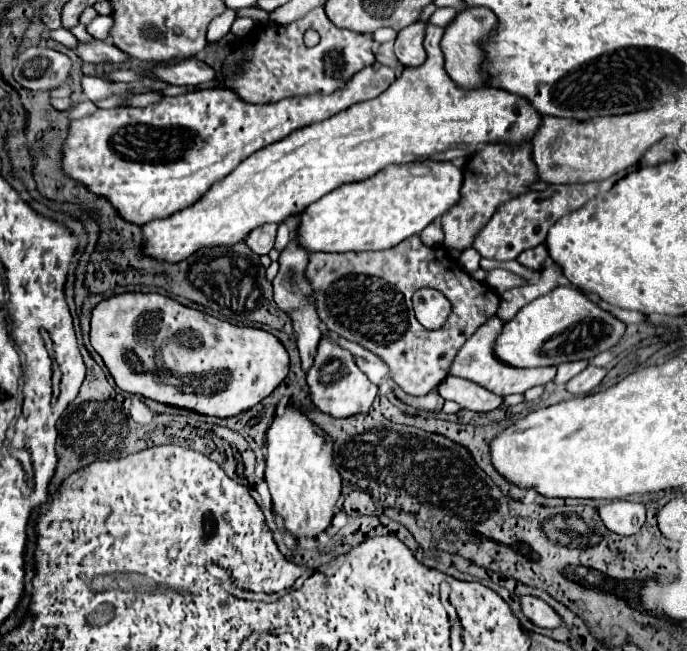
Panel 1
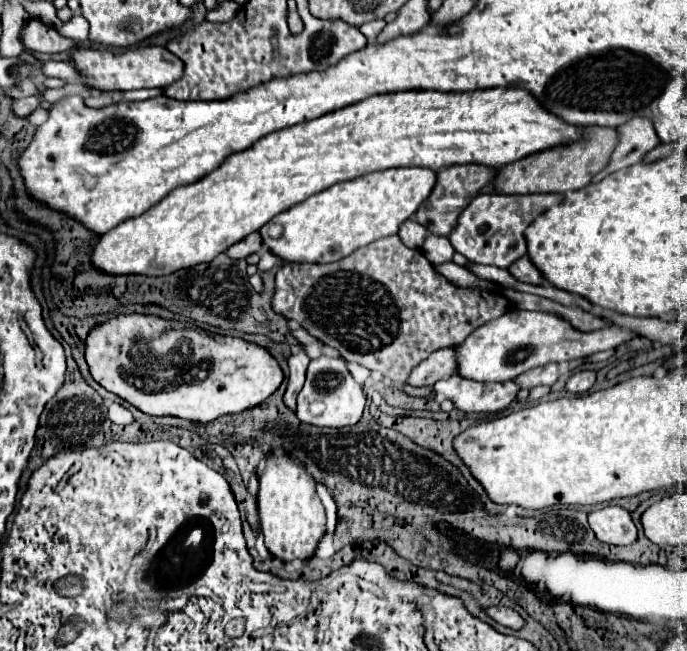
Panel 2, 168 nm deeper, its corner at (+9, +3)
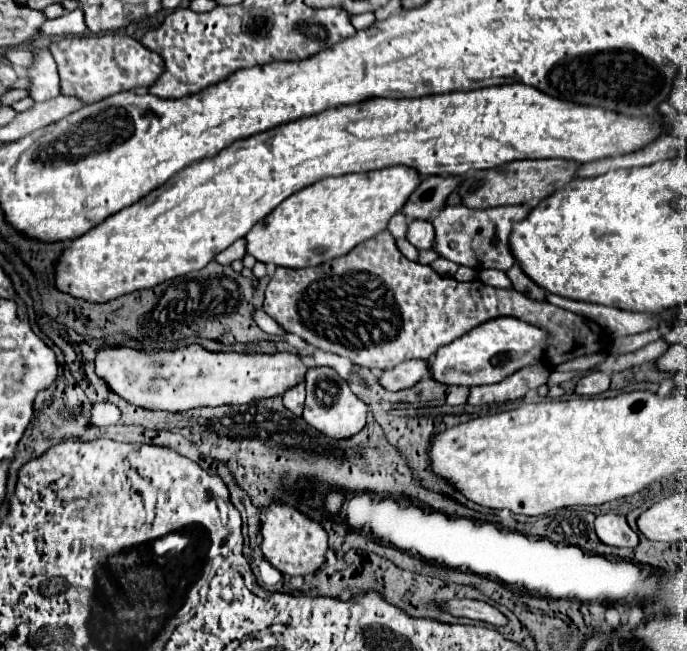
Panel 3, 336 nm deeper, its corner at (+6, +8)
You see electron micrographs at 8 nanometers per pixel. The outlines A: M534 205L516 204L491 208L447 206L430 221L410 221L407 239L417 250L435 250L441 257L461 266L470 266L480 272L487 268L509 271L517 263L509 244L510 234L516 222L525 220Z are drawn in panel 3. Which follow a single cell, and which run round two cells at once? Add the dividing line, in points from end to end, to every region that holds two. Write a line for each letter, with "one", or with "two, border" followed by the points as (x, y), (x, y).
A: two, border (431, 221), (435, 232), (435, 248)

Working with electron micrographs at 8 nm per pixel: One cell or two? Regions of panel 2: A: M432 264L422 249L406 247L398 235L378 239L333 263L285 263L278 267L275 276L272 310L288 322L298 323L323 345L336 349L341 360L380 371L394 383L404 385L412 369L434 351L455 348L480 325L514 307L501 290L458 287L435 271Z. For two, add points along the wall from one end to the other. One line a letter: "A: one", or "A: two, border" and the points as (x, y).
A: one

